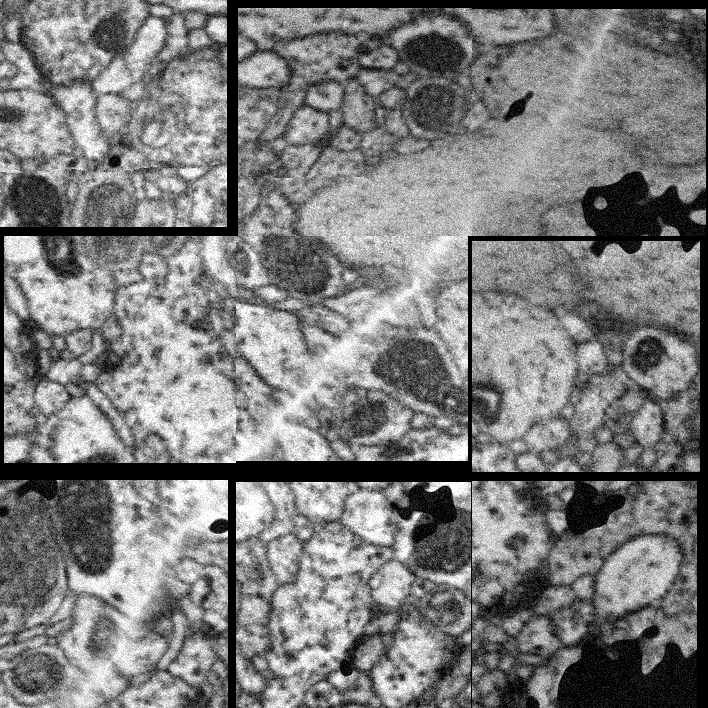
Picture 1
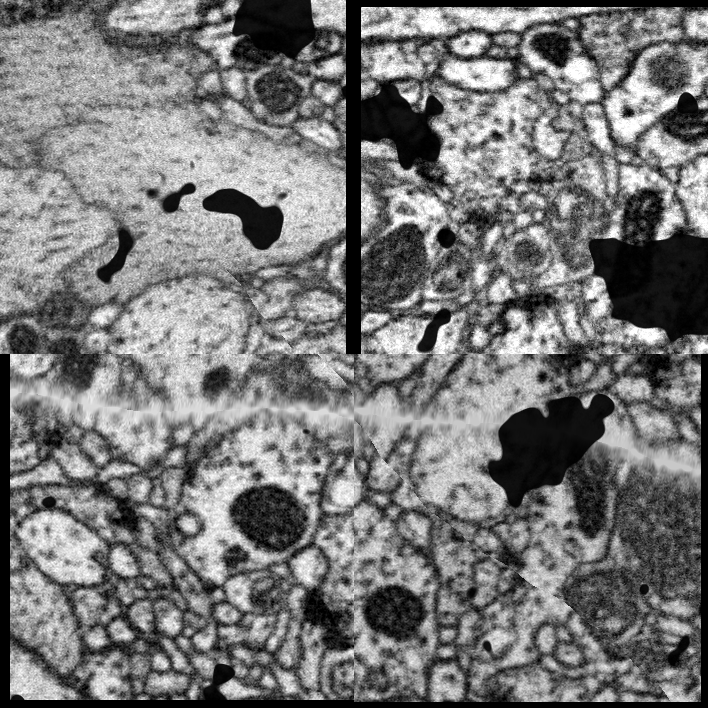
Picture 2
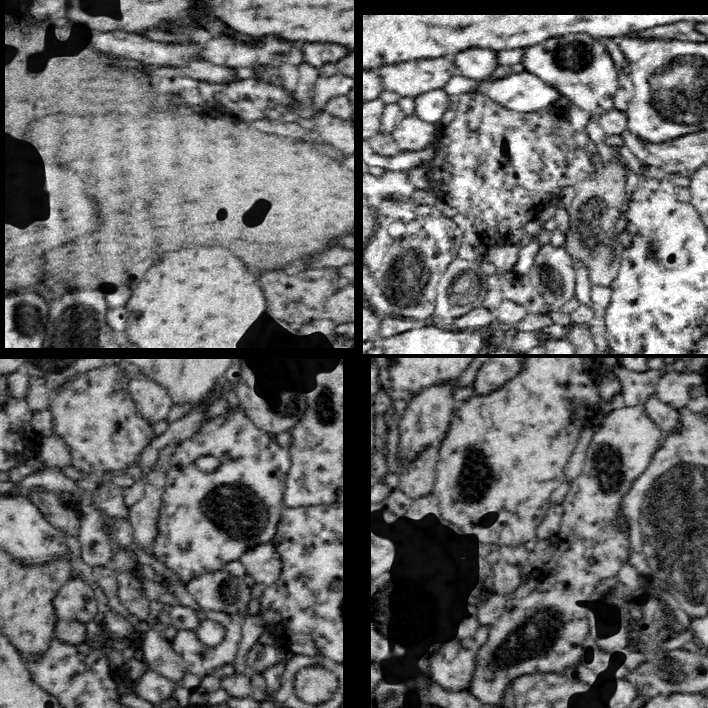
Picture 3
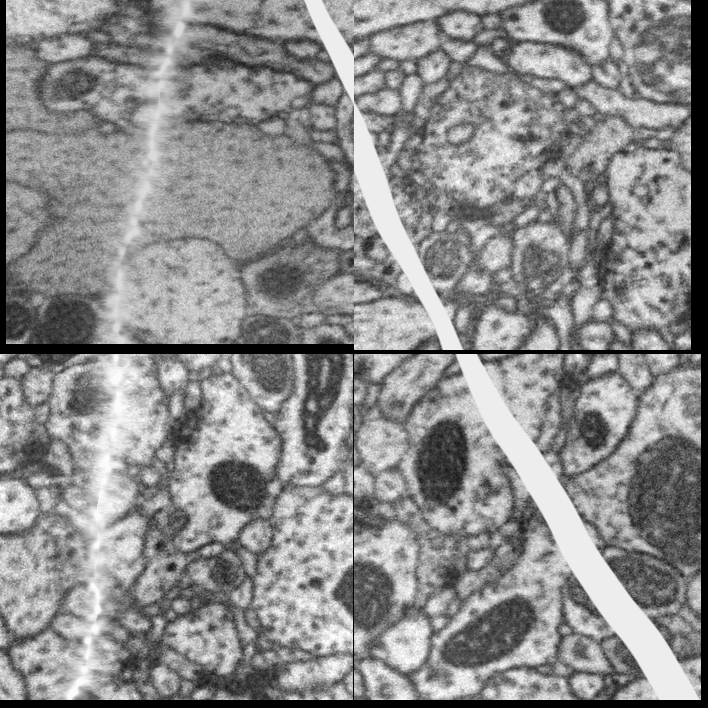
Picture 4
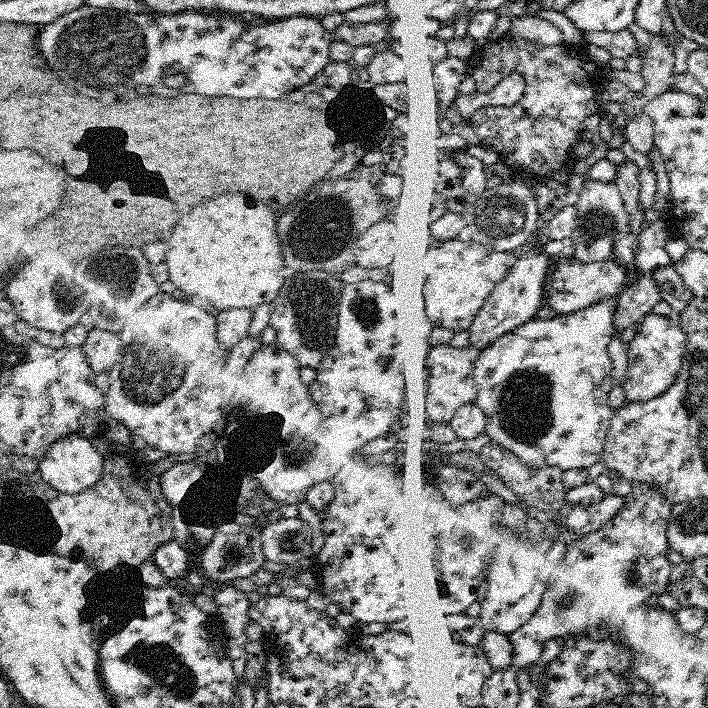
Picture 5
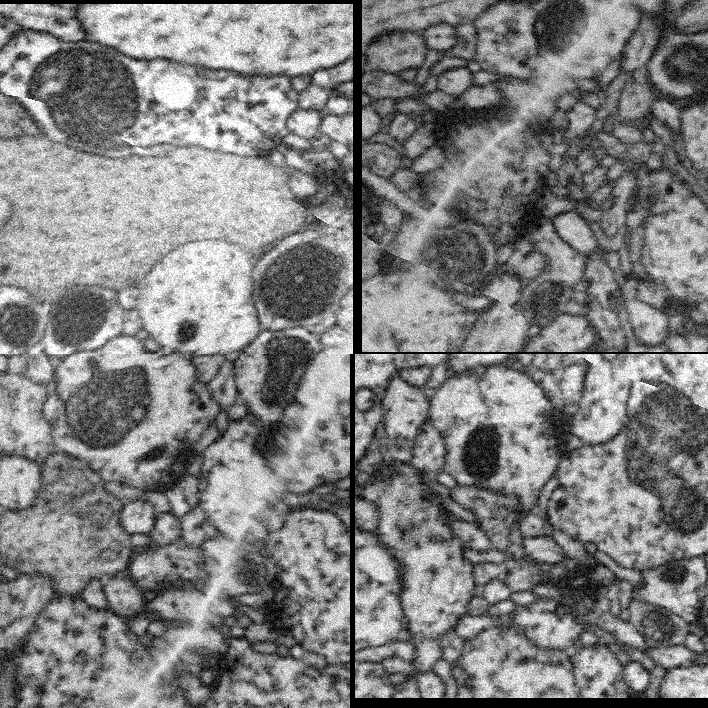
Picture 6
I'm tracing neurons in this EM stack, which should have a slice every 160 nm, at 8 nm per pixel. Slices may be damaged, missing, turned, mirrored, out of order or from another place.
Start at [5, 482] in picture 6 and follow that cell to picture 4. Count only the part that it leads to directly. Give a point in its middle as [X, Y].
[7, 507]

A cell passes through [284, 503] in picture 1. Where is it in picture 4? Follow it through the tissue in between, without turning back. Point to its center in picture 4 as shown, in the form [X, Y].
[382, 445]

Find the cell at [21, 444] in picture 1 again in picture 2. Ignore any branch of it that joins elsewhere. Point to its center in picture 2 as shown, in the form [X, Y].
[654, 426]

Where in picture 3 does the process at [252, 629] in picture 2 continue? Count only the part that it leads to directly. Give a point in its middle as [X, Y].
[201, 660]

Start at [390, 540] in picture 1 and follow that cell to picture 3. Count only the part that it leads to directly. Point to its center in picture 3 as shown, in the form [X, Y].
[319, 449]

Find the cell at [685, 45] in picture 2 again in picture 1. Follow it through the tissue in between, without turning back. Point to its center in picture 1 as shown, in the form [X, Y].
[77, 100]

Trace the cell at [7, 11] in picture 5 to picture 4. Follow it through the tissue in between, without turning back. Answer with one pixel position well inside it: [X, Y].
[68, 47]

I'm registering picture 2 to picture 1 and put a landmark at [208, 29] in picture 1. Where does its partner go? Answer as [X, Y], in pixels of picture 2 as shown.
[497, 43]

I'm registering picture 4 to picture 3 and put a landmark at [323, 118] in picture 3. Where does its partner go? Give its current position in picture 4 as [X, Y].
[316, 111]

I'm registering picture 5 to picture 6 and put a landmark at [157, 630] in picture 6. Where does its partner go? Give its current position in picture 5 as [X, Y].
[216, 588]

